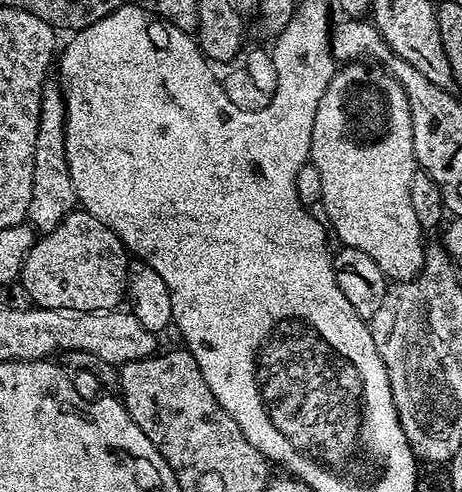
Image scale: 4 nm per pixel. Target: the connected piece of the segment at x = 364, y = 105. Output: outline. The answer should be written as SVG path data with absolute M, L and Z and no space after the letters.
M363 60L348 62L336 69L333 80L329 80L329 88L325 88L325 96L321 96L321 104L317 104L317 116L313 116L309 162L321 175L321 210L327 213L326 221L342 245L373 256L377 268L381 268L391 282L416 278L425 257L425 231L413 212L413 204L409 204L409 184L413 184L417 169L413 152L413 116L409 112L405 88L401 88L390 70Z

